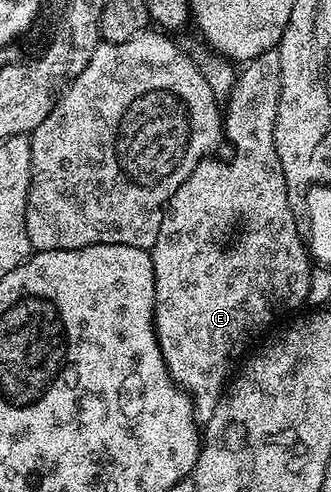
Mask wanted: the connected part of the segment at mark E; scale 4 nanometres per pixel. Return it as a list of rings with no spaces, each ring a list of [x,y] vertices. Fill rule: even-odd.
[[[279,48],[258,55],[239,70],[232,93],[227,97],[226,108],[222,113],[224,136],[227,144],[232,144],[232,158],[229,161],[219,161],[219,156],[216,155],[205,157],[198,163],[198,167],[194,167],[194,171],[190,171],[186,183],[182,183],[182,187],[178,187],[178,191],[174,191],[174,195],[168,200],[164,218],[158,227],[158,239],[150,250],[154,263],[154,283],[156,284],[156,338],[160,344],[168,373],[172,380],[192,398],[193,410],[197,418],[204,423],[207,423],[214,415],[214,407],[218,407],[220,395],[229,384],[230,374],[233,372],[234,366],[245,356],[244,348],[275,319],[276,313],[288,313],[291,309],[298,308],[300,304],[304,305],[308,300],[308,292],[310,291],[314,265],[310,260],[301,226],[300,229],[296,226],[296,213],[292,210],[295,209],[294,203],[288,198],[288,188],[282,171],[282,163],[278,163],[278,151],[274,147],[276,112],[280,106],[281,75],[282,59]]]

